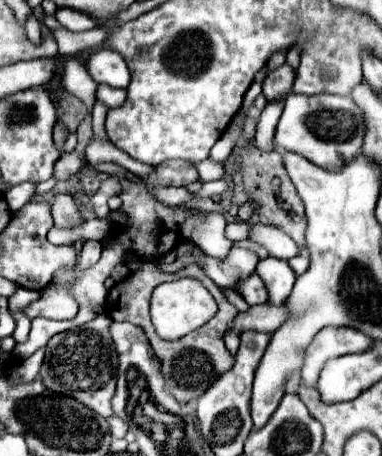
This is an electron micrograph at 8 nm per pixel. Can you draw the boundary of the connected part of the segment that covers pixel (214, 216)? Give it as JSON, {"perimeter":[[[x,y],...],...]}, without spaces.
{"perimeter":[[[191,208],[189,214],[189,220],[185,222],[185,226],[181,226],[181,236],[195,242],[209,256],[227,256],[227,252],[233,248],[233,242],[225,238],[225,216],[221,216],[219,212],[207,212],[197,208]]]}

